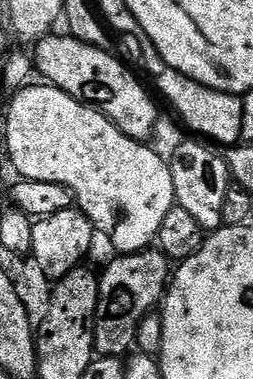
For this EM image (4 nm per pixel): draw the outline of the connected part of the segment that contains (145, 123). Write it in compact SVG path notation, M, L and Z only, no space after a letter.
M51 35L37 42L32 56L37 72L42 73L43 82L55 85L85 105L93 105L124 135L145 142L153 138L160 112L150 93L138 82L138 77L130 69L125 69L105 48L98 48L78 41L71 35Z

